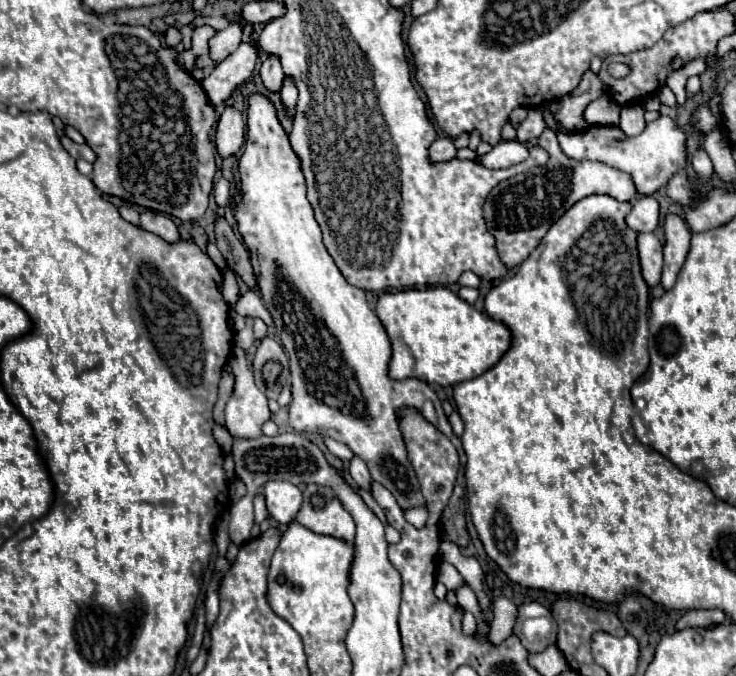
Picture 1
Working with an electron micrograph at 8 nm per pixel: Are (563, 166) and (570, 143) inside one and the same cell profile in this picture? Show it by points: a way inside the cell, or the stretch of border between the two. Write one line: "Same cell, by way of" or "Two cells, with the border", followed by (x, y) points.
Two cells, with the border (557, 134), (560, 148), (566, 156), (579, 161), (603, 162), (619, 170)

